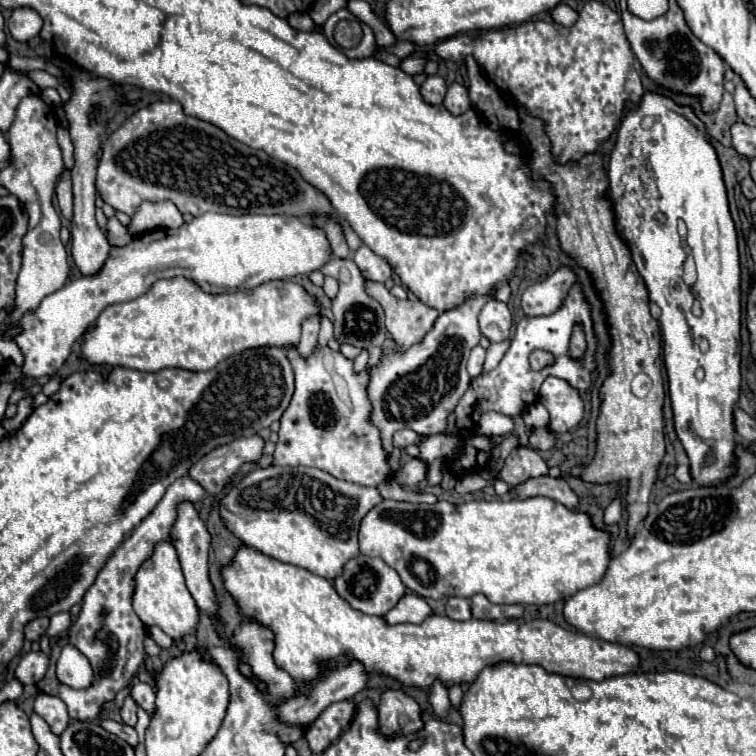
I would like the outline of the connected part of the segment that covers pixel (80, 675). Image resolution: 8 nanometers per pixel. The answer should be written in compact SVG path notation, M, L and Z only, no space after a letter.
M66 645L56 663L56 677L72 689L86 689L92 683L92 667L74 645Z

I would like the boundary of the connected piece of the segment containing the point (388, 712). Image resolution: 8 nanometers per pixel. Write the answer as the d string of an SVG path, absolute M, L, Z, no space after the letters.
M386 689L378 703L380 729L386 735L406 735L422 727L418 703L400 689Z

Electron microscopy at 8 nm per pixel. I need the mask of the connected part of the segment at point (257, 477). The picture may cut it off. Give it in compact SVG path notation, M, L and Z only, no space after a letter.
M258 467L246 473L240 481L234 483L220 497L220 519L226 529L238 537L244 545L276 559L282 563L290 563L302 567L318 577L332 581L336 573L340 573L344 561L348 557L356 557L358 553L358 525L362 517L382 501L376 487L362 487L356 483L340 481L326 471L312 467Z

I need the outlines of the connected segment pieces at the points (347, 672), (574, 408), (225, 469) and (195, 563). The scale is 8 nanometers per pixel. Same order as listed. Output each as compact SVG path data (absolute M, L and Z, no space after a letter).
M352 659L350 663L344 663L344 665L338 665L334 671L328 673L328 677L320 679L312 691L304 697L304 695L296 695L288 701L284 701L284 705L280 705L280 719L288 725L310 725L330 703L336 703L336 701L344 701L344 699L352 699L358 691L362 691L366 687L370 679L370 673L364 669L364 665L356 659Z
M548 377L540 387L540 403L550 413L550 431L566 433L574 425L578 425L584 417L584 405L576 389L572 389L566 381L556 377Z
M260 435L239 437L201 457L198 461L202 461L202 469L196 465L188 475L200 483L210 497L216 497L226 489L244 463L258 463L262 455L264 439Z
M180 501L176 507L176 521L170 529L170 541L178 551L178 559L182 565L182 573L186 577L186 587L192 593L196 605L206 611L206 613L214 613L216 611L216 599L214 599L214 589L212 583L208 579L208 549L210 549L210 533L204 525L204 521L200 519L200 513L196 509L196 505L192 501Z

